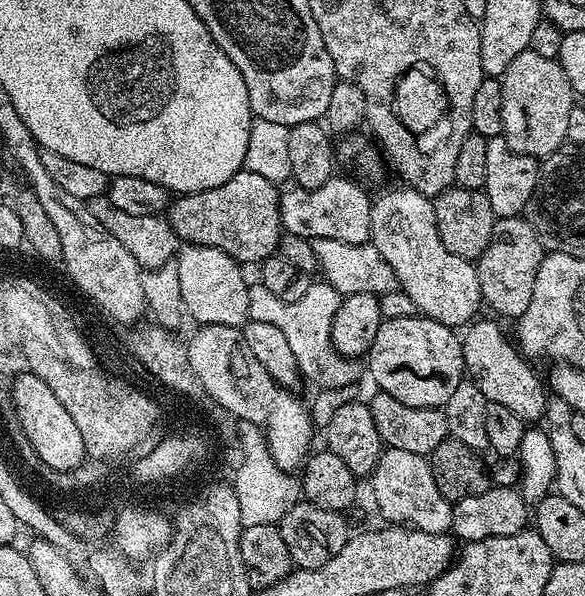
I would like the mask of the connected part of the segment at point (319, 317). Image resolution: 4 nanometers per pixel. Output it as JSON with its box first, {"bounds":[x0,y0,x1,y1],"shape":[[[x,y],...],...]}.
{"bounds":[248,281,363,390],"shape":[[[313,281],[305,291],[305,297],[295,302],[283,302],[263,284],[255,283],[249,287],[248,318],[255,322],[269,321],[283,331],[292,341],[300,376],[305,381],[307,379],[324,390],[349,387],[357,383],[363,369],[358,360],[340,354],[332,345],[333,317],[342,300],[343,296],[326,281]]]}

